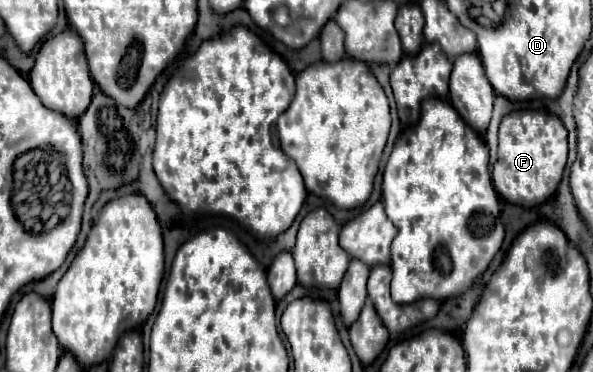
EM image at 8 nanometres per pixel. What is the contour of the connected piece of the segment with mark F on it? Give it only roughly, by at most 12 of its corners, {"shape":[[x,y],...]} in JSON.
{"shape":[[556,114],[500,122],[492,182],[510,204],[548,200],[568,160]]}

